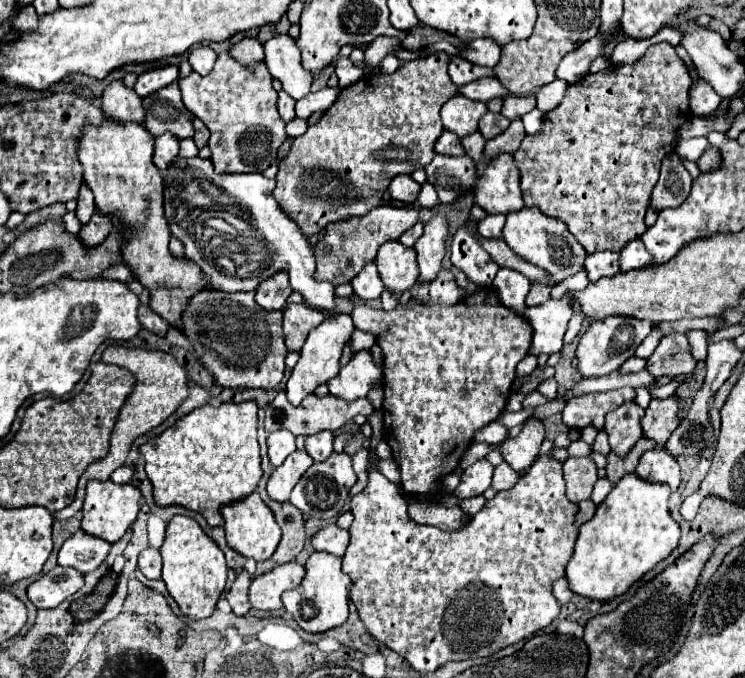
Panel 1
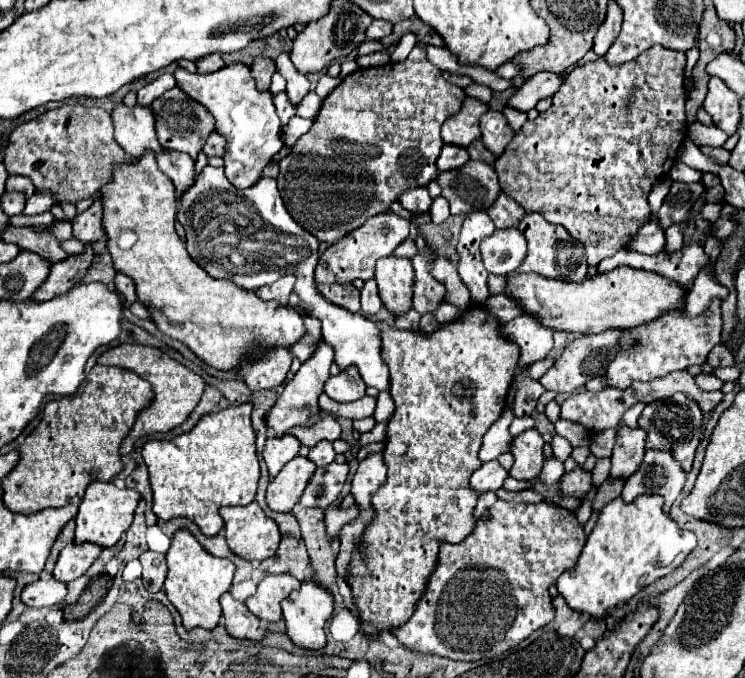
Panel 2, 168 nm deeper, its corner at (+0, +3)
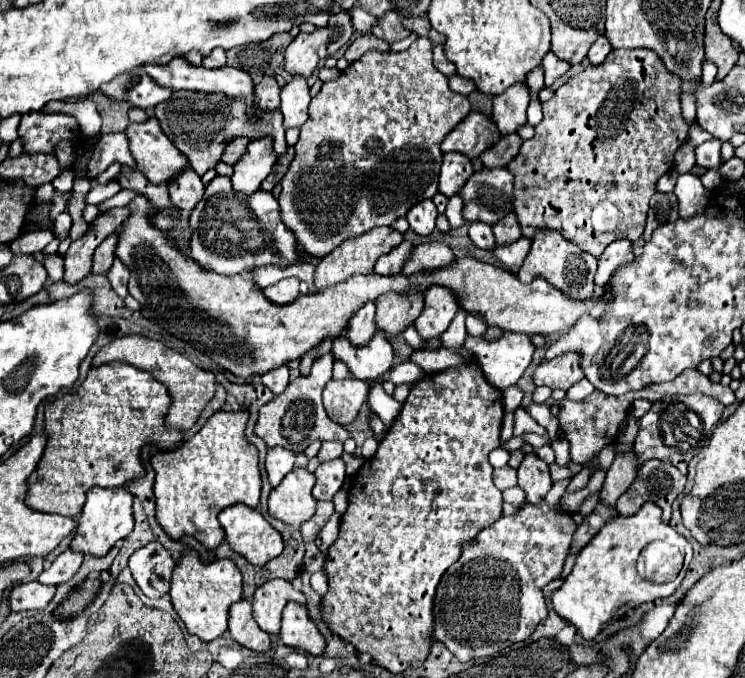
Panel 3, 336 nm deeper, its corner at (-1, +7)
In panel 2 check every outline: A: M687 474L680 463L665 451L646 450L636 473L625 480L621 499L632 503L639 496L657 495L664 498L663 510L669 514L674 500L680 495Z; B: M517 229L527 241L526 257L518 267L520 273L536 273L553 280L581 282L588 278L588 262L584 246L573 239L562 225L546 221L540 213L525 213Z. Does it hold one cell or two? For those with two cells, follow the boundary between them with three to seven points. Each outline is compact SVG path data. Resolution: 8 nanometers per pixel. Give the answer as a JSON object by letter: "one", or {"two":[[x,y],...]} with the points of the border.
{"A":"one","B":"one"}

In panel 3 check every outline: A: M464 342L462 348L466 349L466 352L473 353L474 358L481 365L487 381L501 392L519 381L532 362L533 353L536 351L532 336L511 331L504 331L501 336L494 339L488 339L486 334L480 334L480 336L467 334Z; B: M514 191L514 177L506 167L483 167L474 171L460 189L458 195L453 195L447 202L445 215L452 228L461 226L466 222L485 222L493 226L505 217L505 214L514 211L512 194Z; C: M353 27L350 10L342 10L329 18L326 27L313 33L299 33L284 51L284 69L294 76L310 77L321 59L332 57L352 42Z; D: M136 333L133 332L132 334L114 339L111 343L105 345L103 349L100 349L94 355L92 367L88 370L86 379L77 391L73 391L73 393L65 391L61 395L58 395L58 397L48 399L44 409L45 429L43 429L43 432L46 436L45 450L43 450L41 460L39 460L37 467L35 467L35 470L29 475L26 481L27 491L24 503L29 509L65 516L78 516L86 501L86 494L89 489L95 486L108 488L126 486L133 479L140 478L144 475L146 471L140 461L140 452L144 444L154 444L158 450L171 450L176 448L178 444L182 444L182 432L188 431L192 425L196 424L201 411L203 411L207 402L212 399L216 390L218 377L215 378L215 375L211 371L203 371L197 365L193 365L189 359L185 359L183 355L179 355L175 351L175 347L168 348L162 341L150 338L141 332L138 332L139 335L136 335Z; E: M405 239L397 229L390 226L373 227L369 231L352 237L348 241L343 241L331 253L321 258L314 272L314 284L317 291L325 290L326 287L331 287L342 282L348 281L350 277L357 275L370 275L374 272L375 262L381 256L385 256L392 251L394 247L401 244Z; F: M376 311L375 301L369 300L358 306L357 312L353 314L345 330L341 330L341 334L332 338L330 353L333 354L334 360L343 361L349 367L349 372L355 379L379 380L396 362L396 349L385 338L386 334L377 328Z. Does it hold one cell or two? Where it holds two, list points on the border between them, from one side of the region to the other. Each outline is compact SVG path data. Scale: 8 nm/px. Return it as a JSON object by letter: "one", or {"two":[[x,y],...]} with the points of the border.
{"A":"one","B":{"two":[[458,193],[461,199],[461,216],[465,220]]},"C":"one","D":{"two":[[92,366],[122,360],[148,372],[166,388],[170,398],[163,423],[182,431]]},"E":"one","F":{"two":[[347,327],[348,336],[355,344],[362,344],[367,341],[377,329]]}}

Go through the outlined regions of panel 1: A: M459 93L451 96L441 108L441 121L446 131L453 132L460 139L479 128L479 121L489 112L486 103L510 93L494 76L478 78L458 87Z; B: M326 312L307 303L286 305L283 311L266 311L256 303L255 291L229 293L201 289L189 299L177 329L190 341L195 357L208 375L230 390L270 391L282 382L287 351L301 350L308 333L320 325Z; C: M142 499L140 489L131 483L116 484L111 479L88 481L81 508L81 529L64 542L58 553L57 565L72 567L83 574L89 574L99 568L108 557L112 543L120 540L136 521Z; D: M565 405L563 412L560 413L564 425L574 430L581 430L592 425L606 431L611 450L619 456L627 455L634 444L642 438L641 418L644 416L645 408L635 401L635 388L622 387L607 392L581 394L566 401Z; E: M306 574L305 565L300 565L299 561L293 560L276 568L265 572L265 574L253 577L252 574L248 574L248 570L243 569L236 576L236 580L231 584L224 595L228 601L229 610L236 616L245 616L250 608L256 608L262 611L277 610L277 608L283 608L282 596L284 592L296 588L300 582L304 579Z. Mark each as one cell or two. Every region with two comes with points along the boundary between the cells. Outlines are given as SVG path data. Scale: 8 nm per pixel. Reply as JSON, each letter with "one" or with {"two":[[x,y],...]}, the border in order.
{"A":{"two":[[459,93],[472,99],[485,103]]},"B":{"two":[[283,311],[282,332],[287,350]]},"C":{"two":[[80,529],[106,539],[111,543]]},"D":{"two":[[634,401],[627,401],[614,407],[604,417],[603,429]]},"E":{"two":[[253,577],[248,587],[248,600],[251,607]]}}

